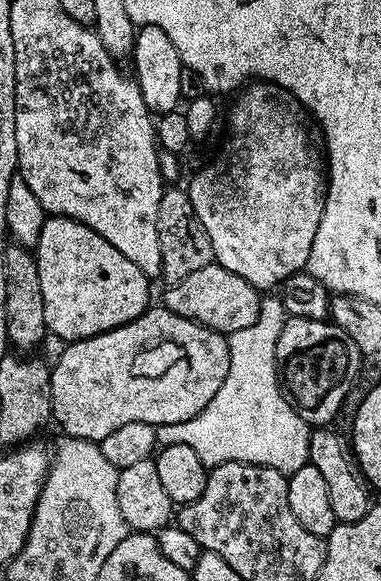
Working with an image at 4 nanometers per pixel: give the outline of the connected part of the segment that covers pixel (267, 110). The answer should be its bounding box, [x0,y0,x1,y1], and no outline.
[186,80,328,292]

